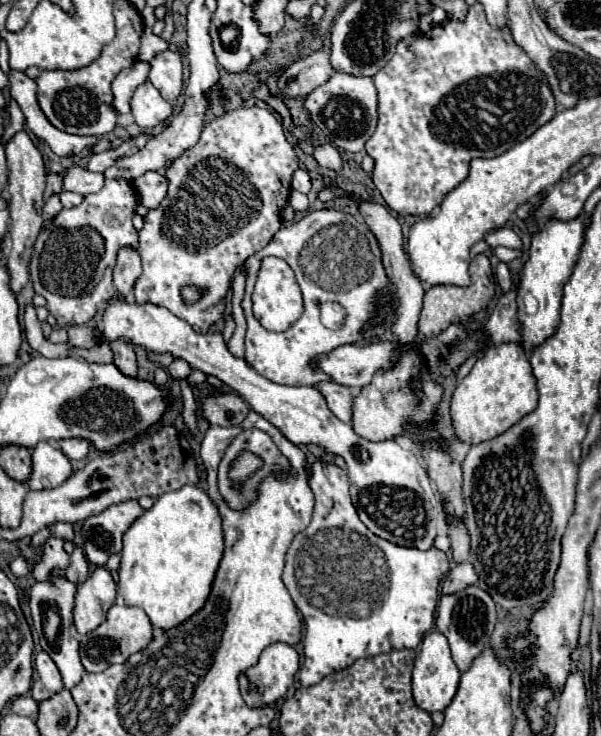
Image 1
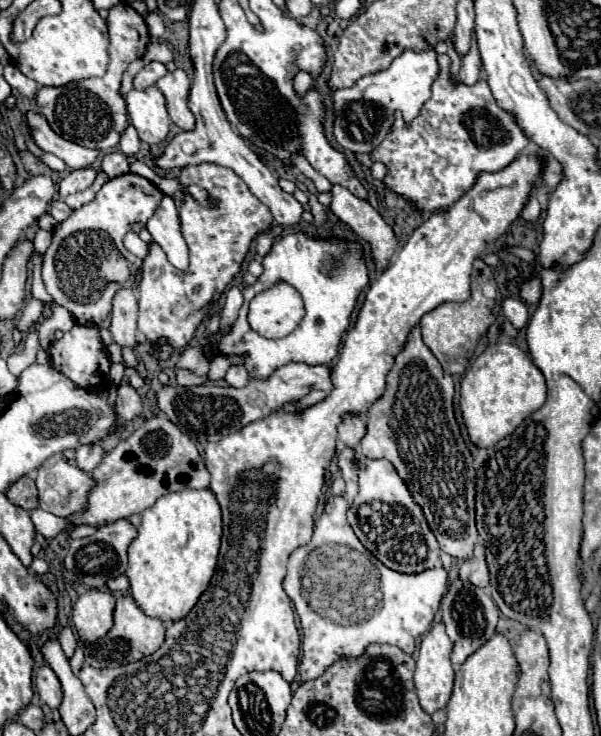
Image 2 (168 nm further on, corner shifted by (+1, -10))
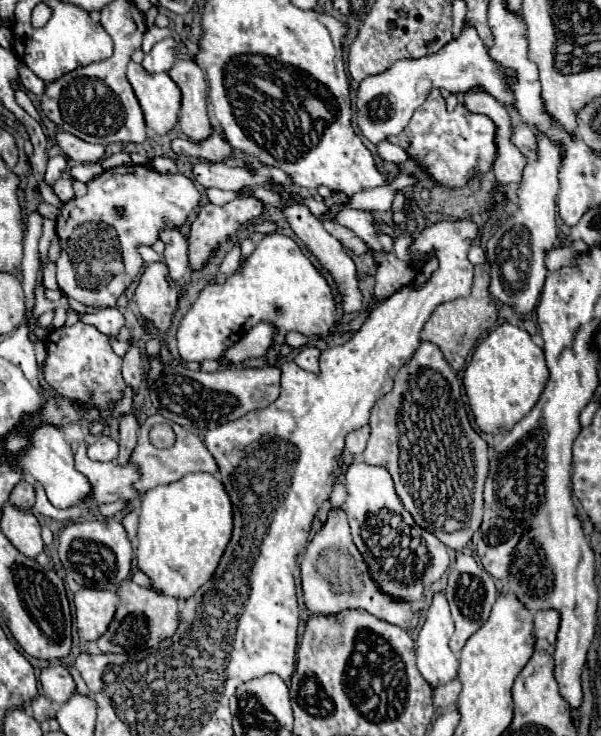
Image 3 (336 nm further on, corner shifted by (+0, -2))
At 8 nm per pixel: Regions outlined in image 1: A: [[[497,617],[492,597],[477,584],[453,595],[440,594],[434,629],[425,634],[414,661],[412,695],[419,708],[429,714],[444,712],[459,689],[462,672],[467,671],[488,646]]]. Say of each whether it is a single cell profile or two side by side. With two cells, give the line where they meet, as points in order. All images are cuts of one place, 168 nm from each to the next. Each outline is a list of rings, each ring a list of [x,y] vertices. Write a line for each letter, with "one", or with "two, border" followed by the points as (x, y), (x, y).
A: two, border (434, 629), (446, 639), (451, 658), (461, 672)

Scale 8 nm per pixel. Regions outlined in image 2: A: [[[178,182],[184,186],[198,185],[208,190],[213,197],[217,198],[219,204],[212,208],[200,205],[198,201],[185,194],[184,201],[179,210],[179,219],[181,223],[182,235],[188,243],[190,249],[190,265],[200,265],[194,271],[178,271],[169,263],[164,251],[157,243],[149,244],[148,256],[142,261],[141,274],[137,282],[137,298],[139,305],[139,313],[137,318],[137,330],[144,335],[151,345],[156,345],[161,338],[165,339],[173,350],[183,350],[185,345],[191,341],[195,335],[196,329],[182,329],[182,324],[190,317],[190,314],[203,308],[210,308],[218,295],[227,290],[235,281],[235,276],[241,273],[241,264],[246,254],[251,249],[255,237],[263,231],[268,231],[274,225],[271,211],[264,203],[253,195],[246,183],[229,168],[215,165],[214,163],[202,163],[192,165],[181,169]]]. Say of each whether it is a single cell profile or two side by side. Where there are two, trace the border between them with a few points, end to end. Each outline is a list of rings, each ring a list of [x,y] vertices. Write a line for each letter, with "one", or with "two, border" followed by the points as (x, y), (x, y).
A: one

